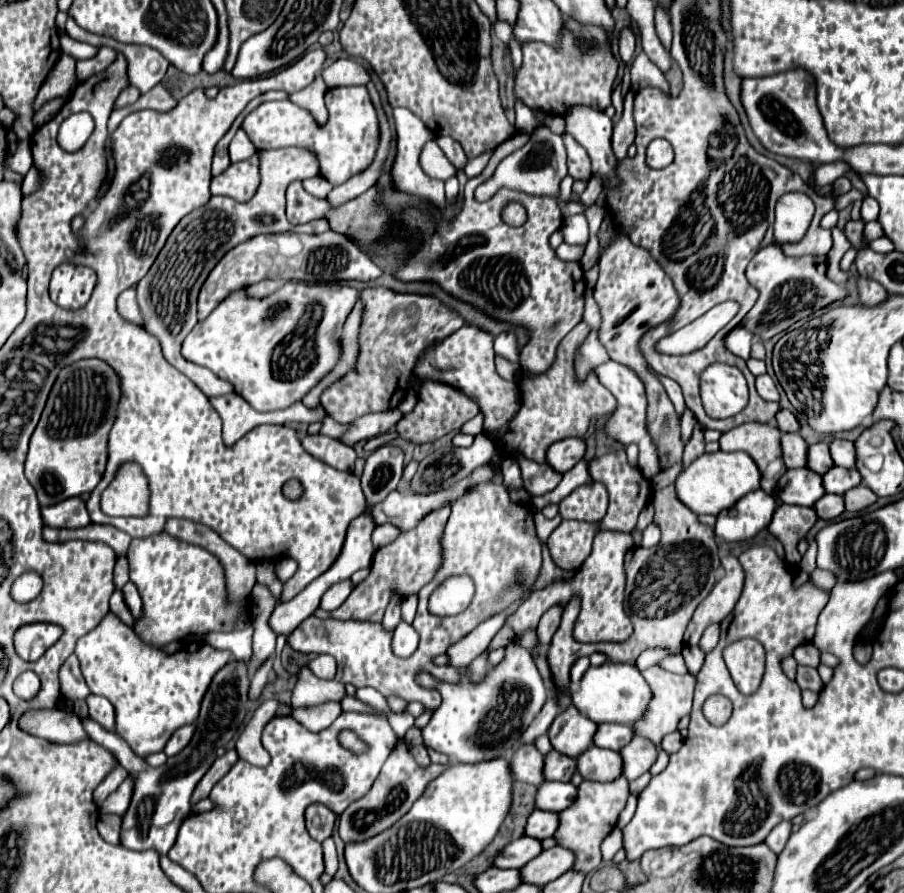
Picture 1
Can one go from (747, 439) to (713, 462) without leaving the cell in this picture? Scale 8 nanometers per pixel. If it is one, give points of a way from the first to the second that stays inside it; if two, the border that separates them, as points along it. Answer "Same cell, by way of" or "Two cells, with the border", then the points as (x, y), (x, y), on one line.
Two cells, with the border (720, 450), (724, 452), (744, 451), (745, 453), (748, 453), (751, 456), (751, 459), (755, 461), (757, 467), (759, 468), (761, 476), (760, 488)

